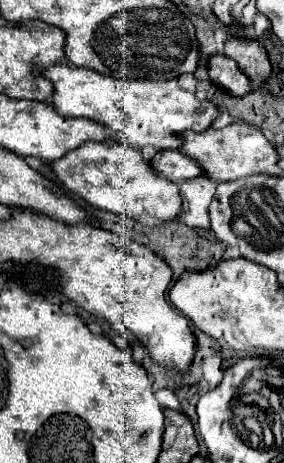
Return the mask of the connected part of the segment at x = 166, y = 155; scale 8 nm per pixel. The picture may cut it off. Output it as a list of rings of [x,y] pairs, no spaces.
[[[181,150],[157,152],[155,158],[151,160],[151,166],[173,182],[181,182],[181,180],[189,180],[205,174],[203,168],[199,168],[197,162],[191,160],[187,154],[183,154]]]

